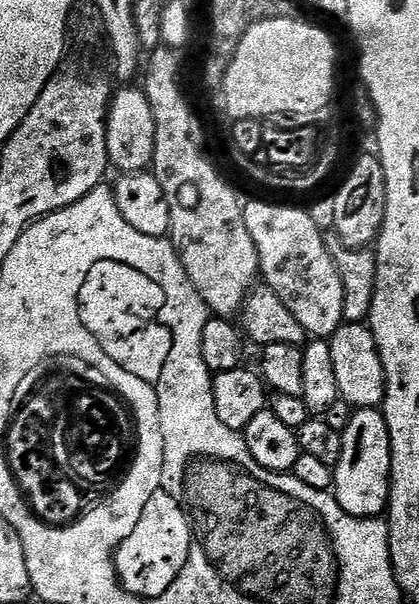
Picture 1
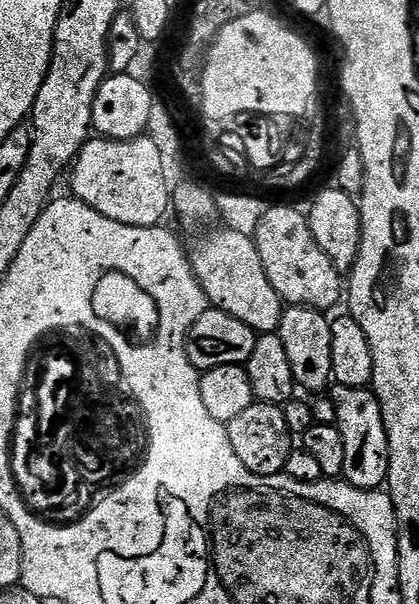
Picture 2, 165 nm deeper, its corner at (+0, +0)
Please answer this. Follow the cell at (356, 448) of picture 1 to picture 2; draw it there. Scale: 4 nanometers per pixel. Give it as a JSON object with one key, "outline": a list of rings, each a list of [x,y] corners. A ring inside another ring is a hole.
{"outline":[[[333,387],[330,399],[336,407],[336,427],[346,446],[346,466],[343,479],[356,488],[379,489],[388,479],[388,435],[382,418],[380,403],[371,387]]]}

